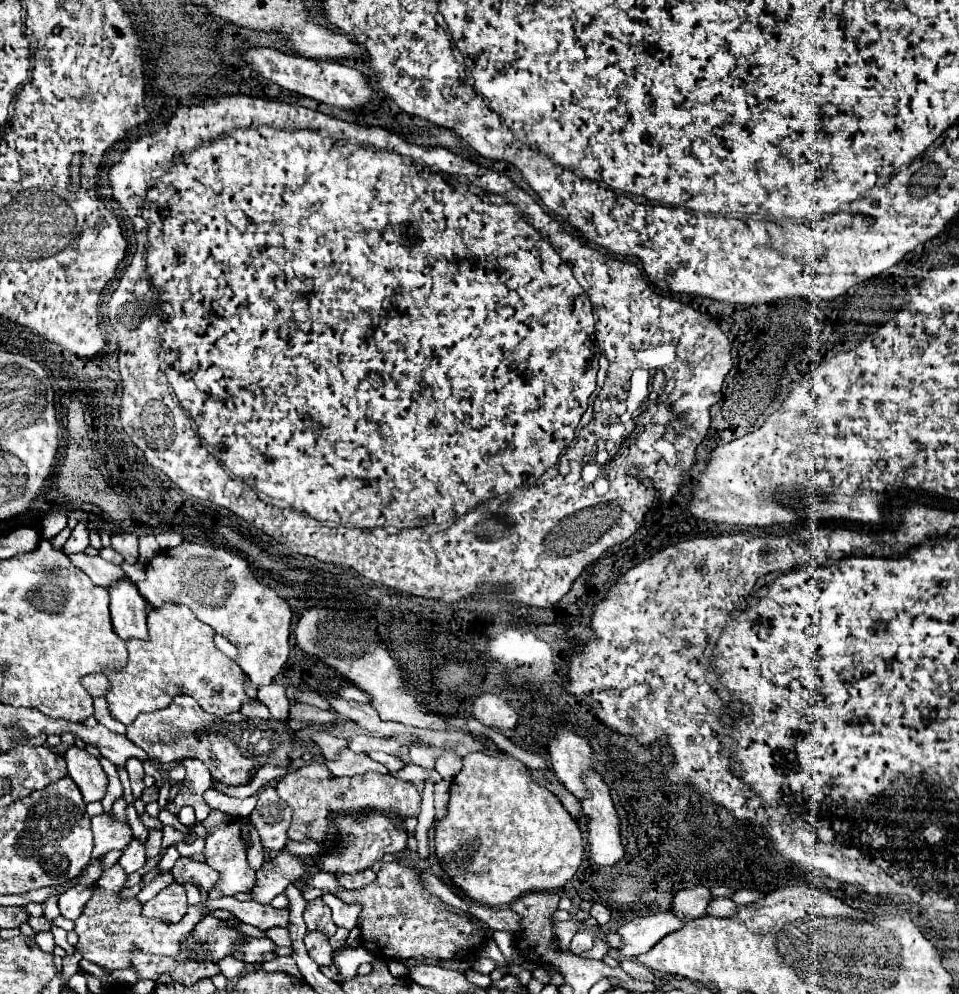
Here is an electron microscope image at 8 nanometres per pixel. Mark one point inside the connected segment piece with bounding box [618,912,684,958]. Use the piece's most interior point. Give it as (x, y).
(639, 935)

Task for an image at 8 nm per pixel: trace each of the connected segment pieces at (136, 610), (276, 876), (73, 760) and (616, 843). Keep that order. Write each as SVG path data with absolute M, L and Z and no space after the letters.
M130 580L114 582L110 592L110 618L112 628L122 640L138 638L146 640L146 606L148 602L140 596L136 586Z
M286 848L278 852L272 862L264 862L264 868L256 872L256 884L252 888L252 900L258 904L270 904L288 882L298 880L306 872L306 864L294 858Z
M72 746L66 750L64 760L68 764L68 776L80 788L84 802L86 804L100 802L106 796L108 778L106 778L104 768L100 766L98 758L90 756L86 750Z
M590 772L586 778L590 798L582 802L582 812L588 818L588 852L598 866L614 866L622 860L624 848L620 838L620 818L610 798L610 790L602 776Z

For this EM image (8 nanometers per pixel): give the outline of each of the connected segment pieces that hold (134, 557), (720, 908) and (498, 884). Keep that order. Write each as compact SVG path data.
M114 534L112 548L120 552L128 564L138 562L138 536L136 534Z
M712 898L708 904L710 916L732 916L736 912L736 904L730 898Z
M474 752L452 780L448 814L434 828L434 852L464 898L500 908L528 892L562 888L584 860L584 842L576 820L550 790L530 780L520 760Z

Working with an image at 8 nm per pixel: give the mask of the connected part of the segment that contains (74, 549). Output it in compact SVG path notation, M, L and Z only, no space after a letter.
M76 524L76 528L72 530L68 542L64 544L64 550L70 552L70 554L78 554L78 552L84 552L88 546L90 546L90 540L88 540L86 526L84 524Z

